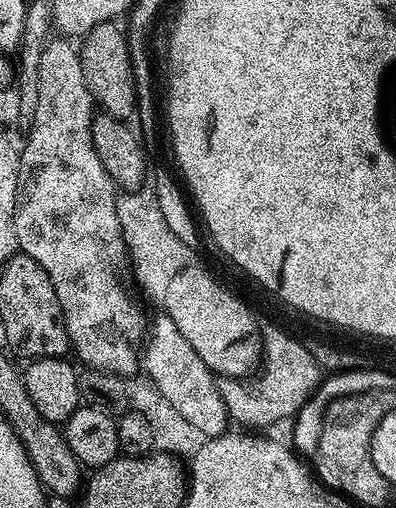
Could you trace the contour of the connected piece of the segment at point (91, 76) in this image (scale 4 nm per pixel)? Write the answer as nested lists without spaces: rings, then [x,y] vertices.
[[[110,22],[95,26],[84,37],[80,45],[81,65],[89,93],[99,105],[102,113],[128,121],[137,107],[137,95],[134,92],[132,62],[129,57],[126,33],[116,23]]]

